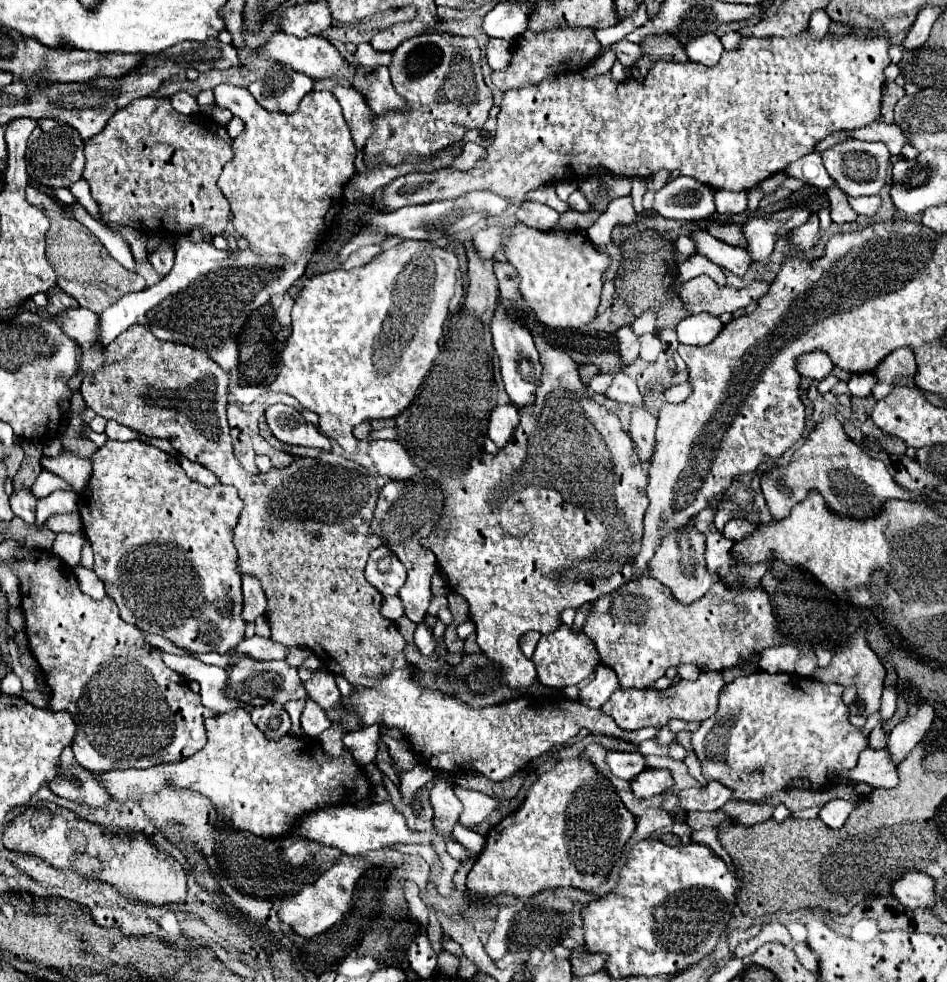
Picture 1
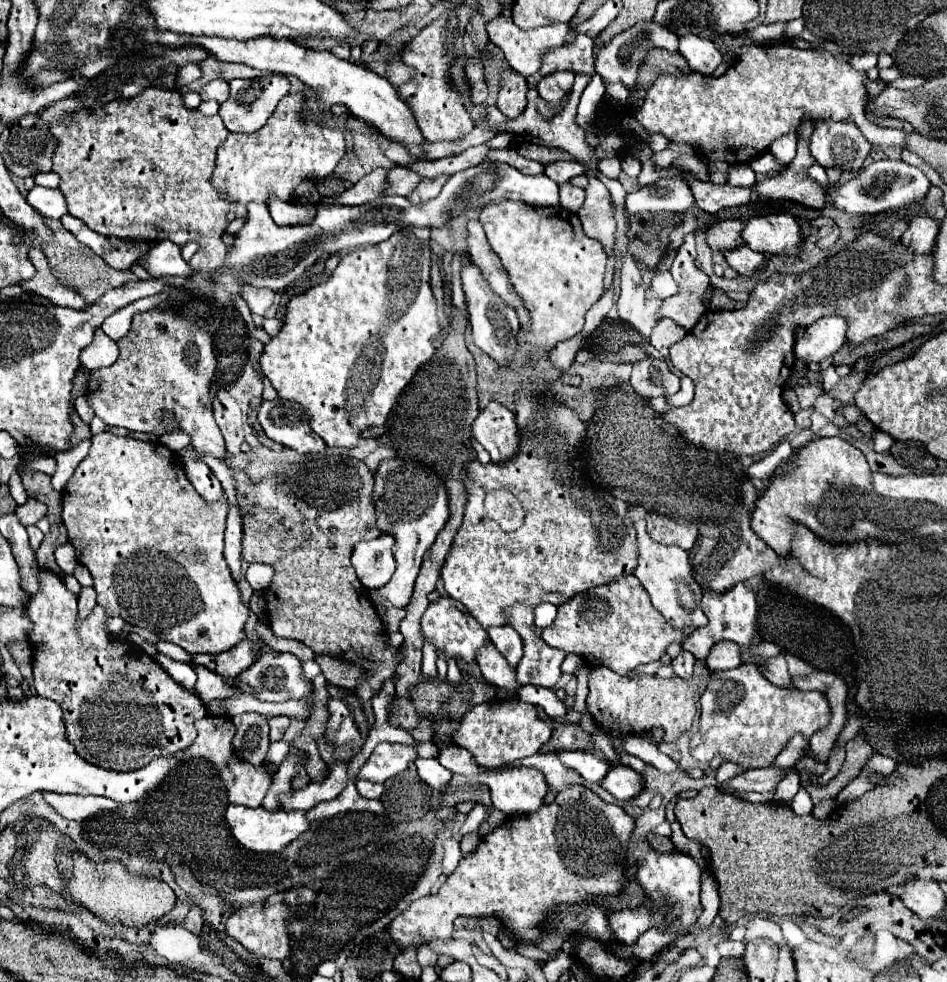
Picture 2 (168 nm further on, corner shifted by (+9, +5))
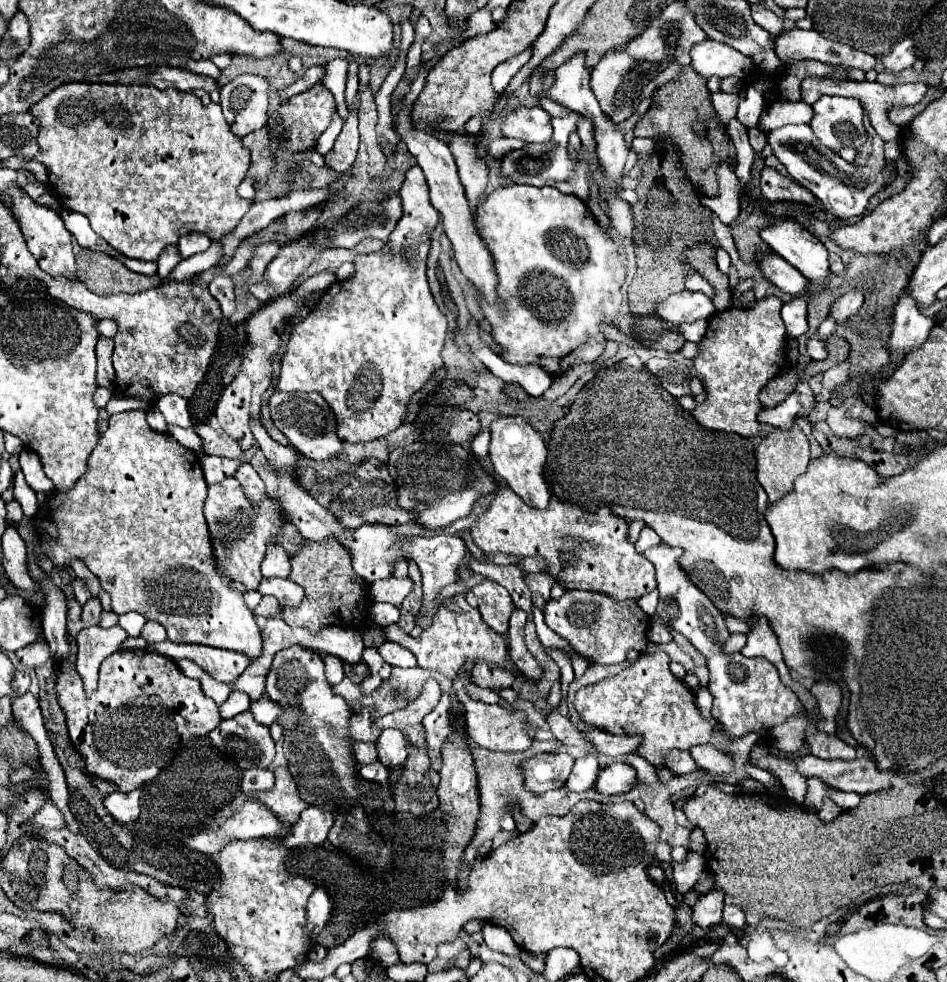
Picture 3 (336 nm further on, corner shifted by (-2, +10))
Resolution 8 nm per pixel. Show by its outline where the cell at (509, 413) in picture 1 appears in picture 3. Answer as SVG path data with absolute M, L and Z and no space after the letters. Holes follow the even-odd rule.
M496 418L490 426L492 442L490 442L490 460L494 464L494 474L512 488L528 506L546 508L550 502L550 492L542 476L544 460L546 460L546 444L544 438L524 420L524 418Z

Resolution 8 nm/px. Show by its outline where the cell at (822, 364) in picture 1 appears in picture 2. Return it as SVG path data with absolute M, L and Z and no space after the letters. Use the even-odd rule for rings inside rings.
M839 315L823 317L817 323L809 325L795 341L793 355L795 359L807 363L821 363L823 359L831 357L843 343L845 343L847 323Z

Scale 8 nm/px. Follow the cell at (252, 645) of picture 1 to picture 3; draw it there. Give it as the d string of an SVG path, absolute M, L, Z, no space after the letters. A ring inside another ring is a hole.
M164 640L164 642L156 642L152 646L148 644L148 650L150 648L158 650L160 654L164 654L172 660L188 658L188 660L196 662L198 666L202 666L214 680L224 682L224 684L236 682L236 678L250 664L248 656L244 656L244 654L236 654L236 652L220 650L220 648L210 648L204 644L174 644L170 640Z

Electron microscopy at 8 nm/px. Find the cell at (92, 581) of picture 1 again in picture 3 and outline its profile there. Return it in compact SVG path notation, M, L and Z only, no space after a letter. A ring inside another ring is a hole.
M92 626L82 630L76 636L78 654L76 654L76 670L84 682L86 694L92 694L96 690L98 682L98 668L106 656L118 650L118 646L128 638L125 630L120 626L113 626L112 630Z

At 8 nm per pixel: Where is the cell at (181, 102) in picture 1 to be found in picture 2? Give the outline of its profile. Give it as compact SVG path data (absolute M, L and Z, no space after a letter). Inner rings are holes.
M189 63L189 65L185 65L185 67L181 67L181 69L179 69L179 73L177 73L175 77L175 89L180 89L183 85L187 85L187 83L191 83L191 81L199 79L199 77L201 77L201 69L199 69L199 65Z

